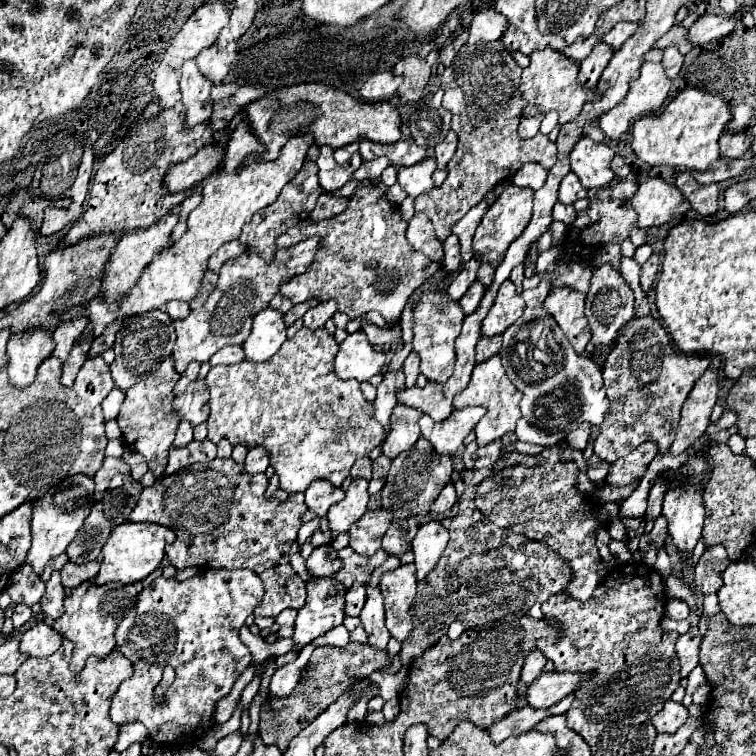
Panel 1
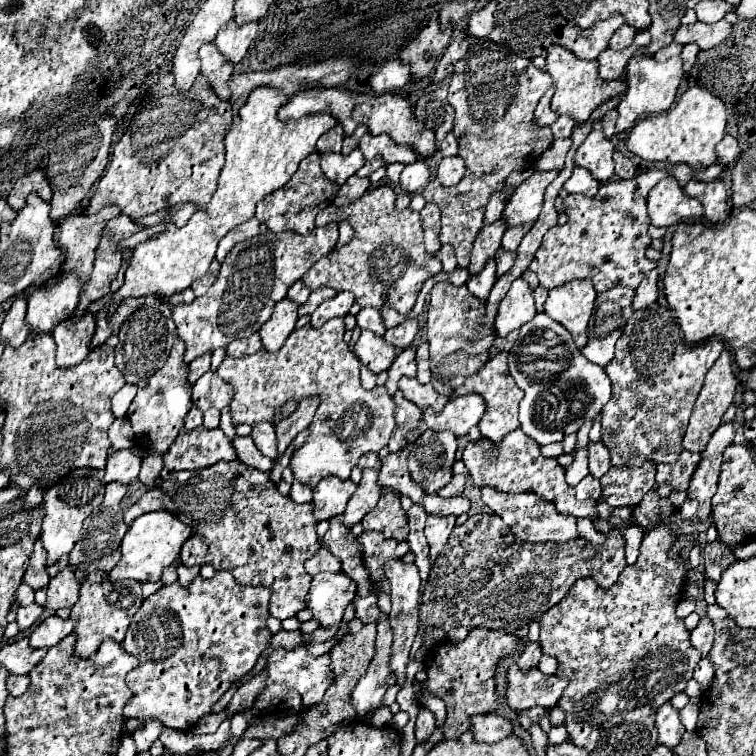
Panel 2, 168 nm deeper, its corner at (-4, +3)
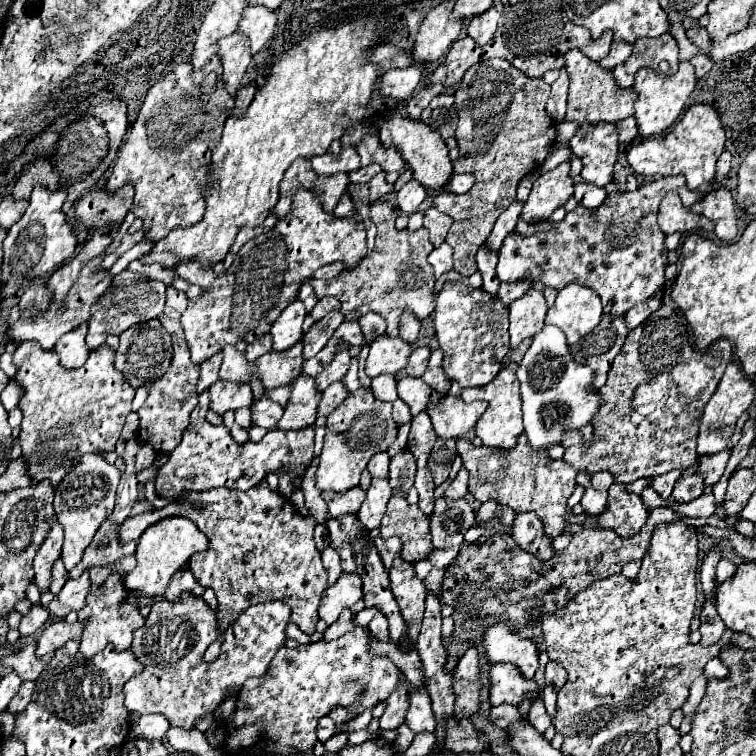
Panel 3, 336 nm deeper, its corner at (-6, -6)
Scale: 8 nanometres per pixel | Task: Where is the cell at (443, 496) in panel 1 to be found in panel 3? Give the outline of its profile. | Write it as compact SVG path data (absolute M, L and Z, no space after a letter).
M459 469L457 477L451 481L449 489L445 491L445 497L447 499L461 499L461 497L465 497L465 493L467 493L467 473L465 473L465 469Z

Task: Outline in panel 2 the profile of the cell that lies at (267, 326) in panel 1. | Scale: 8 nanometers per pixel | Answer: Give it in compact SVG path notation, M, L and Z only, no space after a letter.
M281 300L275 304L271 318L261 326L261 342L267 352L277 352L287 336L293 332L297 322L297 304L291 300Z

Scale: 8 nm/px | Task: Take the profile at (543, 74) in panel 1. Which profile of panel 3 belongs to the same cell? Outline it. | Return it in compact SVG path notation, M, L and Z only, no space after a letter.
M571 49L565 55L565 69L571 79L569 87L569 103L567 103L567 121L573 121L577 125L589 121L593 125L597 123L617 123L621 119L627 119L635 113L633 103L637 101L637 93L633 89L623 89L615 83L611 69L601 69L599 63L585 57L579 49Z

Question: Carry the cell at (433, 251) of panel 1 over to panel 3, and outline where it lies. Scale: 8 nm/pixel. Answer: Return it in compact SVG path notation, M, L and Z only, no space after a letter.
M431 207L431 209L425 213L425 227L429 229L431 241L433 241L435 247L439 247L439 245L445 241L451 223L453 223L453 219L451 219L449 215L437 211L435 207Z

